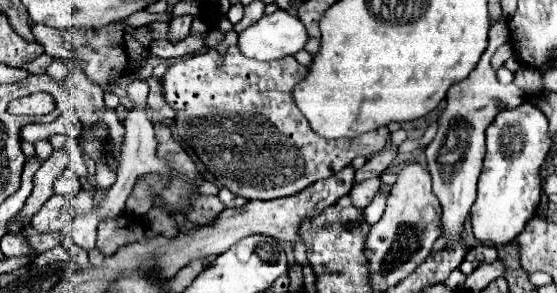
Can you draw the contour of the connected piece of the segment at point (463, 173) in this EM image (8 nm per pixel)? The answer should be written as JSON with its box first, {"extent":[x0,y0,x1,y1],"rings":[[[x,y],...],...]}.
{"extent":[425,20,527,250],"rings":[[[498,20],[489,32],[489,46],[485,54],[481,56],[477,68],[459,84],[453,84],[447,92],[447,106],[439,114],[437,124],[437,136],[435,140],[425,148],[427,156],[427,168],[433,178],[433,192],[437,194],[437,200],[441,202],[441,238],[445,238],[445,250],[449,250],[453,244],[463,240],[463,224],[469,216],[471,206],[477,198],[477,178],[481,174],[483,156],[485,156],[485,128],[493,122],[497,114],[497,102],[503,100],[509,104],[509,108],[515,108],[521,104],[527,94],[519,90],[513,82],[503,86],[495,70],[491,68],[491,56],[497,50],[497,46],[505,44],[509,40],[507,22]]]}

